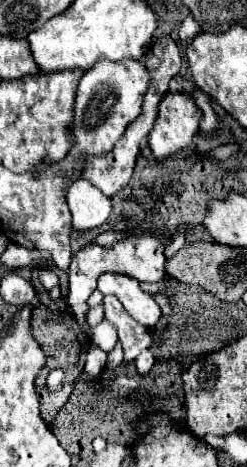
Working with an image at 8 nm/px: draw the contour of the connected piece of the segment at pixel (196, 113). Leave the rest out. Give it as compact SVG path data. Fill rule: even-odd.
M167 91L159 103L155 127L149 133L153 157L165 159L191 145L199 131L201 109L195 107L191 95Z

